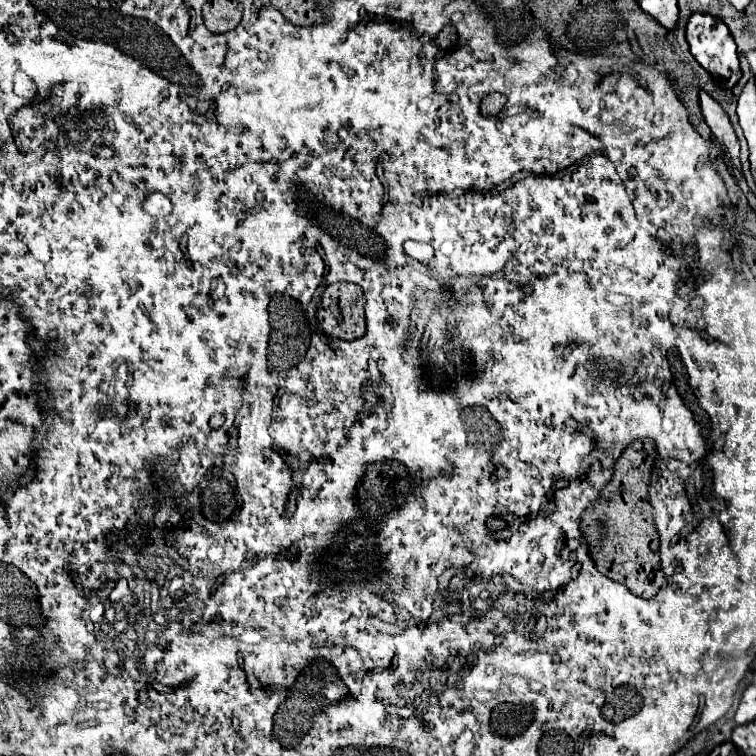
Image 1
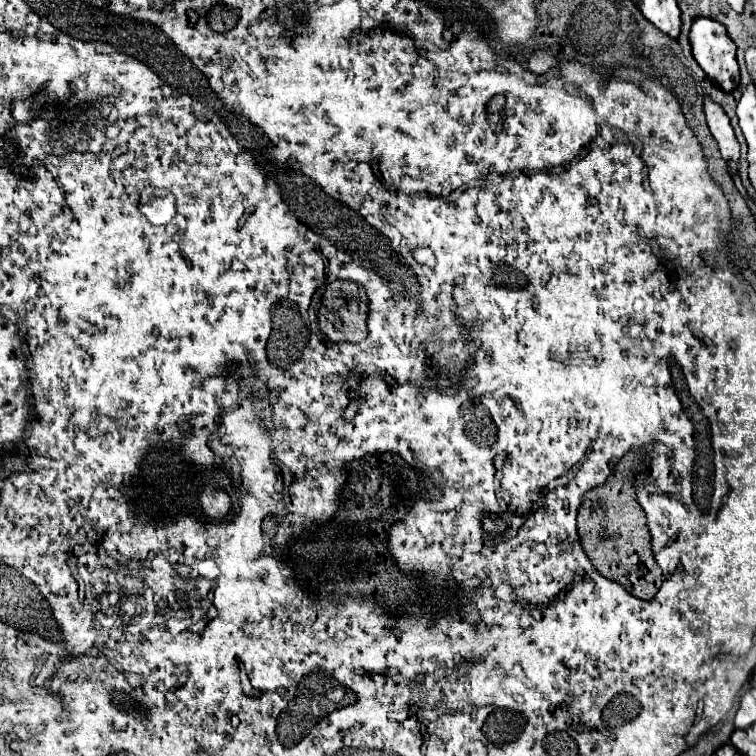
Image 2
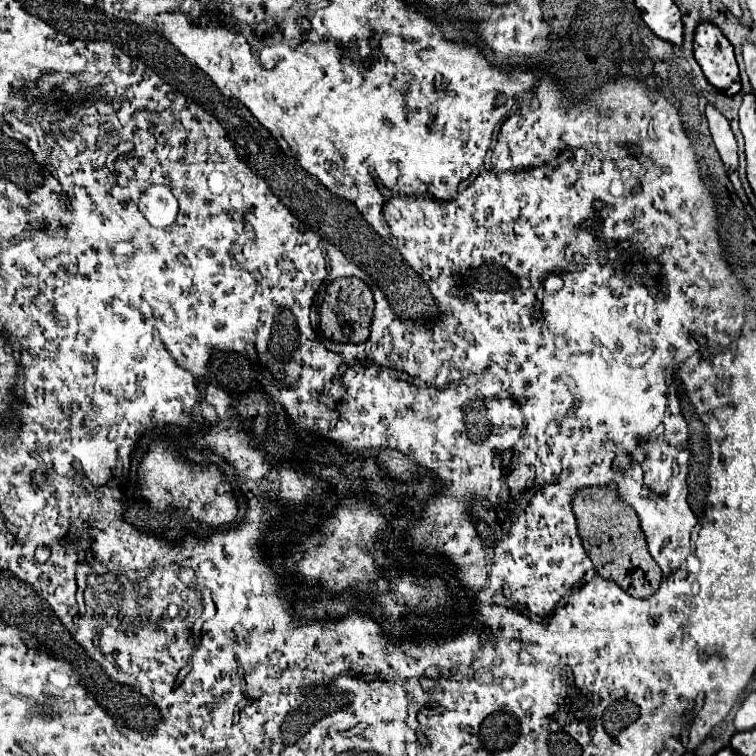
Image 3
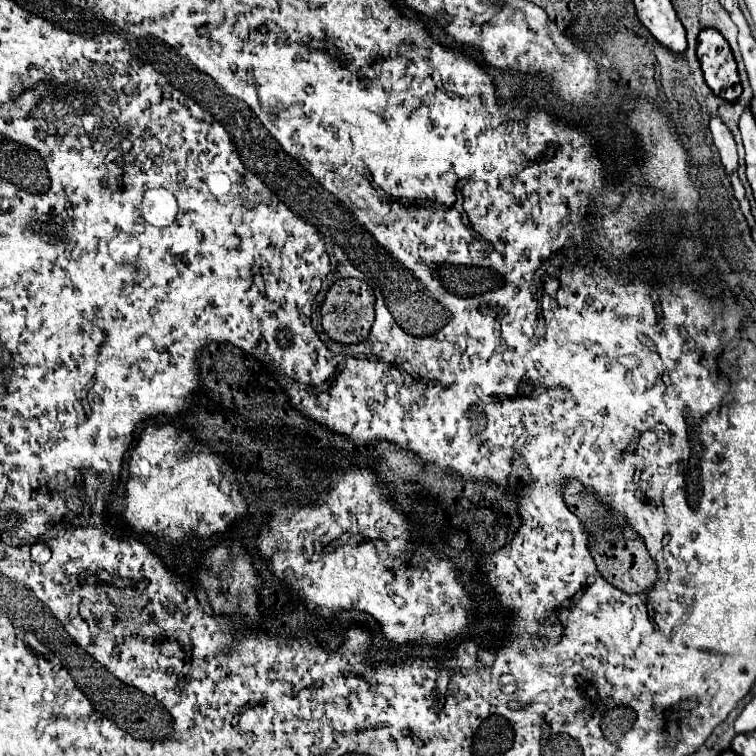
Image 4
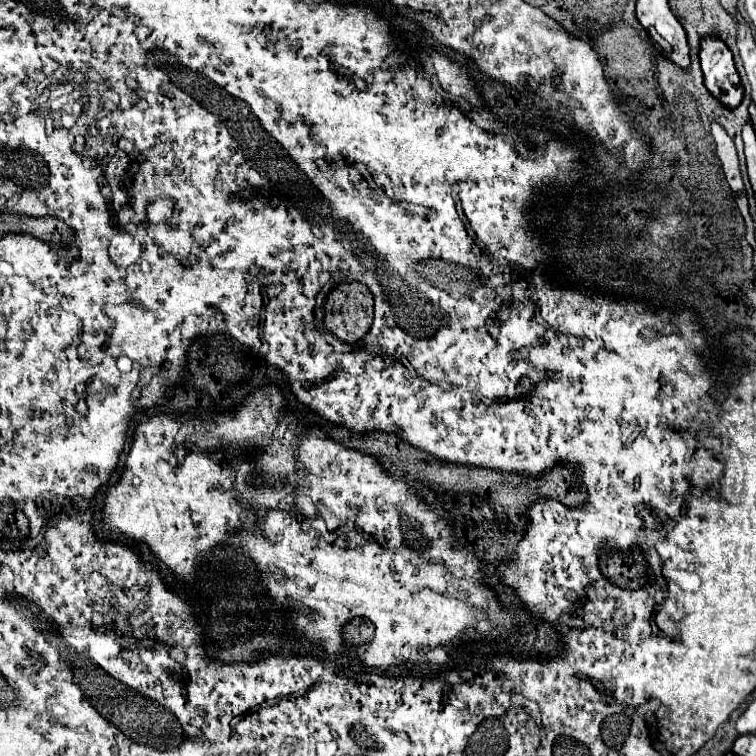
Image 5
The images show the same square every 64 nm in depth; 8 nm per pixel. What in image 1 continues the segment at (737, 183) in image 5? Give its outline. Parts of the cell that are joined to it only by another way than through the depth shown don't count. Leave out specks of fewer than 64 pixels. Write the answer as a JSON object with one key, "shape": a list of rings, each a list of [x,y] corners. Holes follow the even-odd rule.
{"shape":[[[700,92],[700,108],[702,108],[702,116],[706,120],[706,124],[710,126],[712,134],[716,136],[716,140],[720,142],[720,146],[724,146],[724,156],[732,158],[740,152],[740,144],[738,138],[734,134],[734,128],[730,124],[728,114],[722,110],[722,106],[708,94],[708,92]]]}

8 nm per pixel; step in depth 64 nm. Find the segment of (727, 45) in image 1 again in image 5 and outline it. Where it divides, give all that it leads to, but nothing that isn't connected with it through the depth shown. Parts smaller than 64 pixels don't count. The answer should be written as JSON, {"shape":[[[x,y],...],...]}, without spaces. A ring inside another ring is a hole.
{"shape":[[[706,36],[704,42],[700,42],[700,64],[710,94],[724,106],[736,108],[742,102],[744,90],[730,48],[722,40],[716,40],[716,36]]]}

